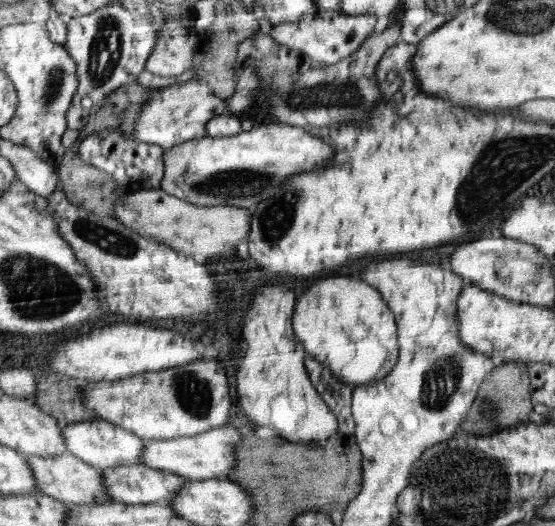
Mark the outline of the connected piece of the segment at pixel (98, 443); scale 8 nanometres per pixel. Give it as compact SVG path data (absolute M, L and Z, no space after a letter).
M94 418L92 421L65 424L63 434L67 438L69 453L82 458L83 462L91 463L91 466L98 467L101 471L117 466L141 464L143 452L146 452L146 440L115 423L99 418Z

